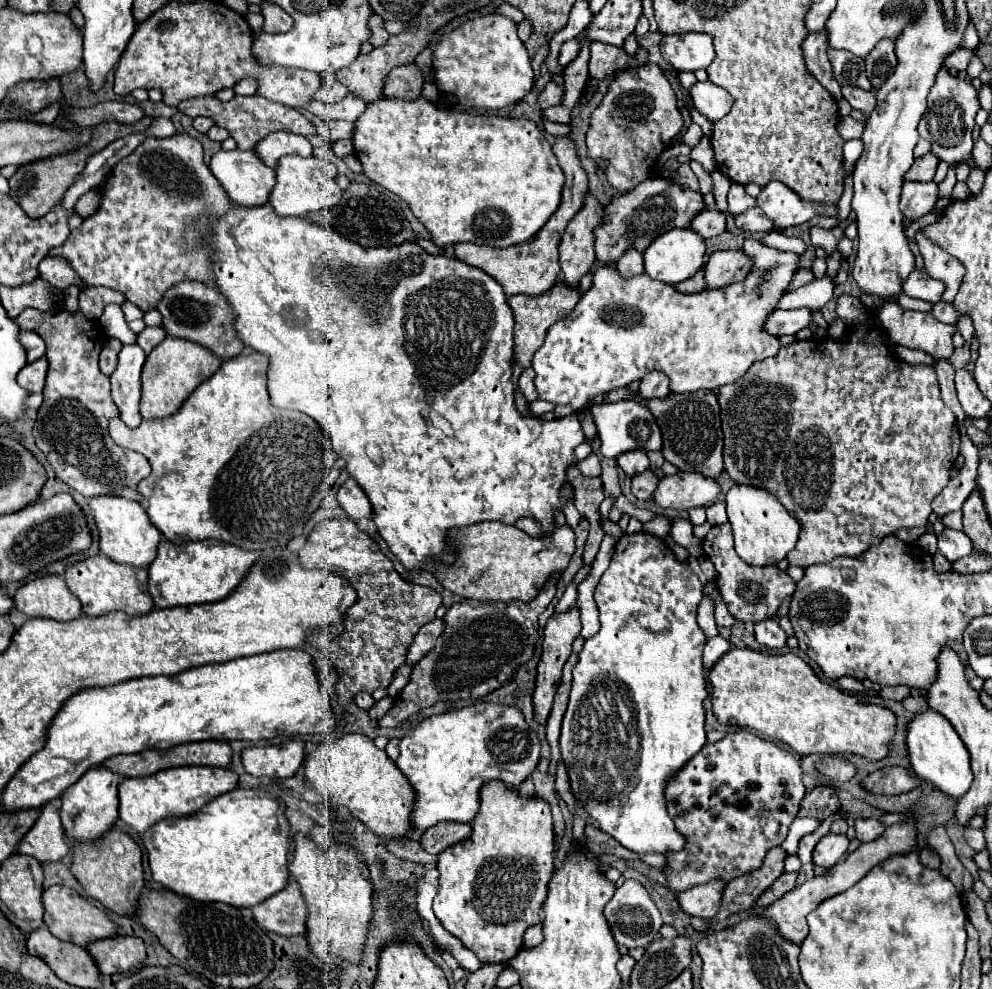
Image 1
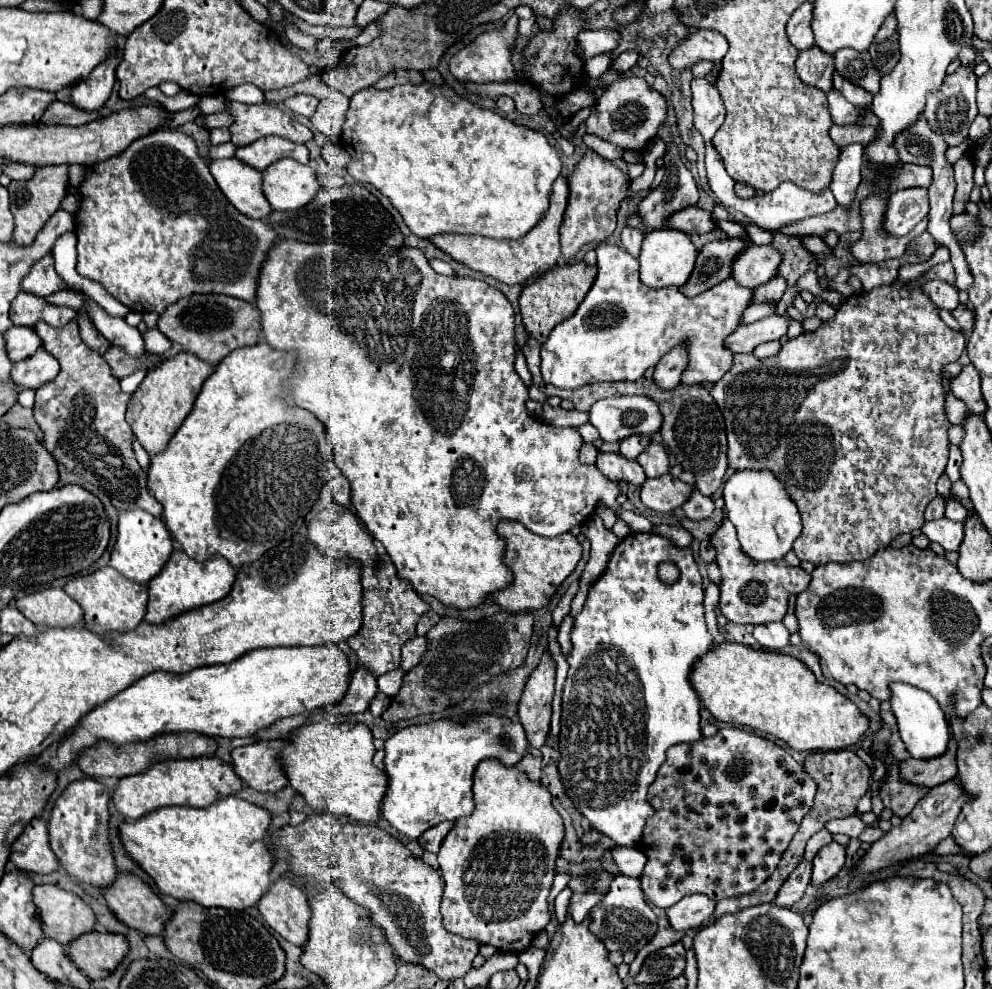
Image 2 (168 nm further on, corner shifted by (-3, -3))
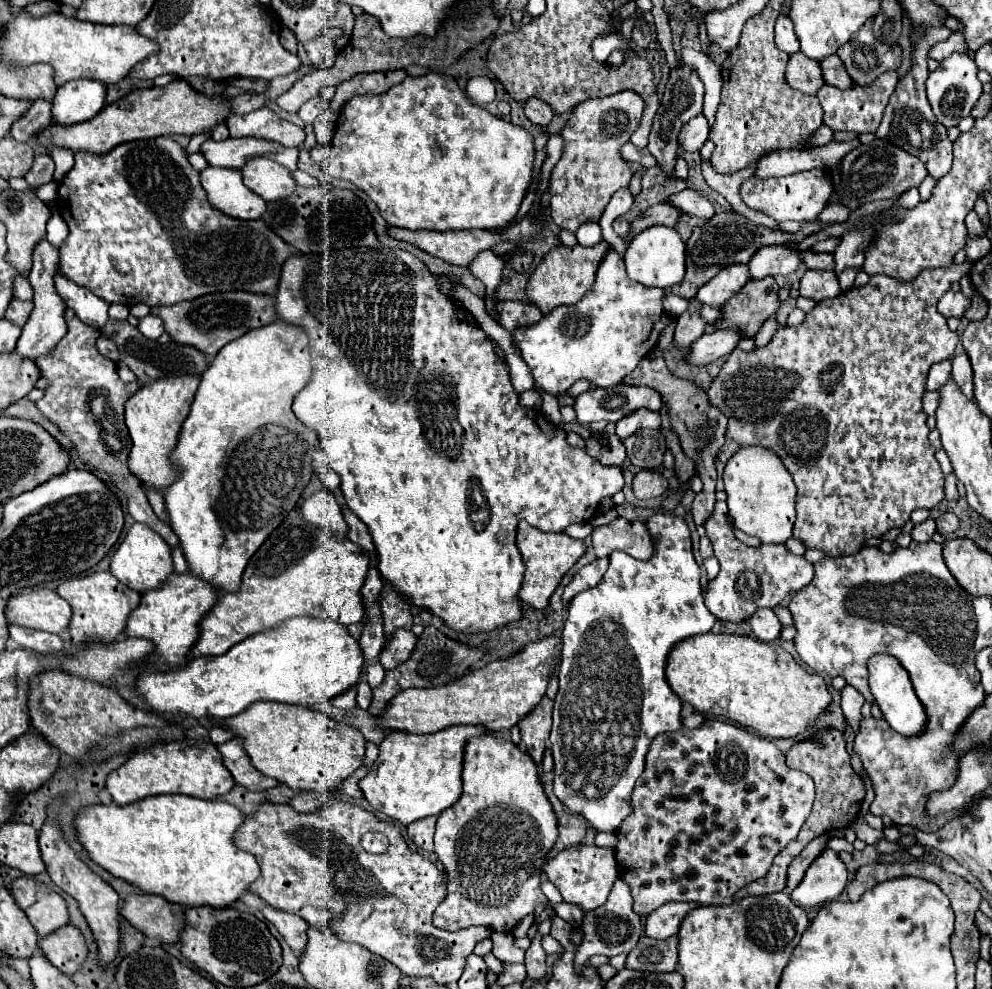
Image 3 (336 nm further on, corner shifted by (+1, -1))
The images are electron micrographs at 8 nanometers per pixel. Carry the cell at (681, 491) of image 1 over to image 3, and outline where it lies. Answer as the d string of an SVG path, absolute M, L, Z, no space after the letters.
M643 469L633 479L633 493L641 501L663 497L667 493L667 489L669 489L669 483L661 471Z

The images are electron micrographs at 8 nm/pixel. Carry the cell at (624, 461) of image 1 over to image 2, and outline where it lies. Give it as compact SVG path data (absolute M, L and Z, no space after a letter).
M625 437L621 441L621 455L627 459L637 459L637 455L647 447L649 437Z

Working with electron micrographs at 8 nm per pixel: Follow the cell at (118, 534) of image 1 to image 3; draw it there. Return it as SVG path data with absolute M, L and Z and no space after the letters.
M133 523L131 529L127 531L125 539L121 541L119 549L111 557L111 573L127 587L145 593L149 589L159 587L167 575L173 571L173 559L171 559L171 547L151 531L151 527L145 527L143 523Z

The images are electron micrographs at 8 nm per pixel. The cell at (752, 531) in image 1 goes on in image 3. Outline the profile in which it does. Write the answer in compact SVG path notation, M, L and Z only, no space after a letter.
M763 447L739 449L725 465L723 485L737 529L757 537L763 545L779 545L791 537L795 525L795 483L773 451Z

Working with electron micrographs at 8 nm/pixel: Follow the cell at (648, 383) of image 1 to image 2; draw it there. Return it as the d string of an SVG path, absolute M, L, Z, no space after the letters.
M679 345L659 361L653 379L661 389L675 389L681 383L683 369L687 369L687 349Z

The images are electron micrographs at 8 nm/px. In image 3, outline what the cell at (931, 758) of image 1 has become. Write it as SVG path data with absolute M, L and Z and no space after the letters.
M877 655L869 659L869 687L875 697L875 703L883 711L885 721L899 731L903 737L919 737L927 729L927 711L919 697L913 691L913 685L909 681L907 671L891 657L891 655Z

